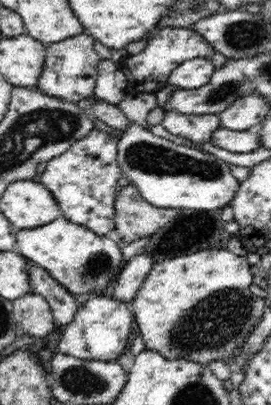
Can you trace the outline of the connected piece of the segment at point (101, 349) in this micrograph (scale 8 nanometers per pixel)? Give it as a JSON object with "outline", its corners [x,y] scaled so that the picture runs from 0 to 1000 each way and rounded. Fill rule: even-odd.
{"outline":[[[399,714],[362,716],[295,741],[295,760],[273,790],[229,820],[210,849],[225,872],[303,889],[428,891],[472,854],[472,835],[487,820],[487,768],[472,765],[472,746],[428,741]]]}

